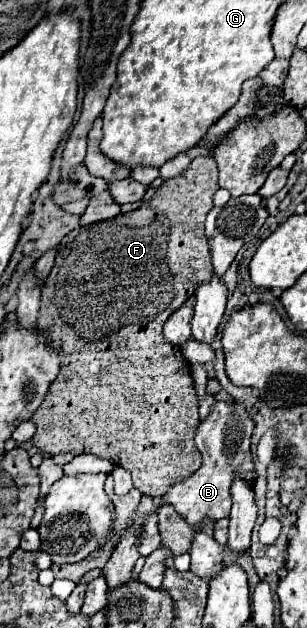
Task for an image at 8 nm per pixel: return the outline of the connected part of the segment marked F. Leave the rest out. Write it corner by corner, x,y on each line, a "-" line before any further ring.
196,156
186,172
182,172
176,178
164,180
164,184
156,190
156,194
150,200
142,202
140,208
126,212
126,214
118,214
112,220
96,222
90,226
80,226
80,228
72,230
70,234
66,234
66,238
60,242
58,254
54,260
54,268
46,280
44,288
42,288
40,314
38,314
38,322
36,322
36,326
42,330
42,334
46,334
48,350
58,352
58,356
60,356
60,372
58,372
56,380
50,384
40,408
32,414
32,422
36,426
36,434
32,436
32,444
40,452
50,454
50,456
56,456
56,454
74,454
74,456
92,454
98,458
112,460
116,466
130,470
132,480
134,480
134,488
138,488
140,492
150,494
154,498
162,498
170,486
182,482
184,478
192,476
196,468
200,468
202,454
196,450
196,444
194,444
194,434
196,434
196,428
200,424
200,420
198,420
198,396
194,390
190,364
180,354
178,346
164,342
162,326
168,320
168,316
172,316
188,298
194,296
198,286
208,284
212,280
214,270
212,270
212,262
210,262
208,242
204,236
204,220
206,220
206,214
212,210
212,196
218,188
220,186
218,186
216,160
212,156

